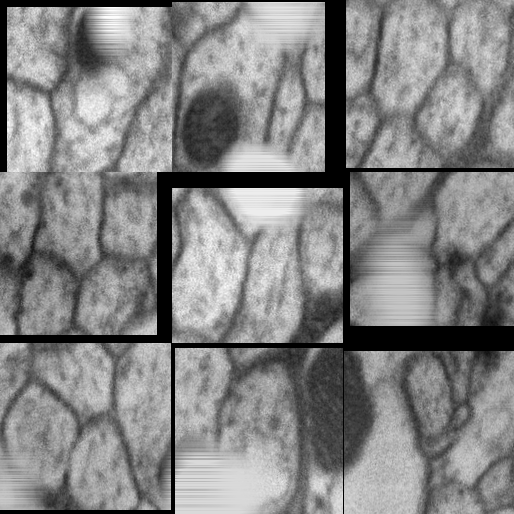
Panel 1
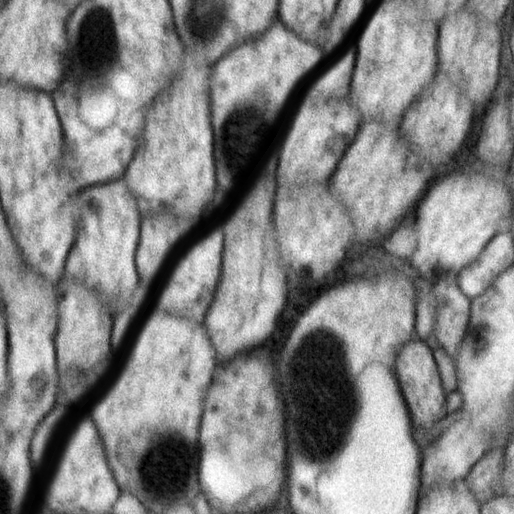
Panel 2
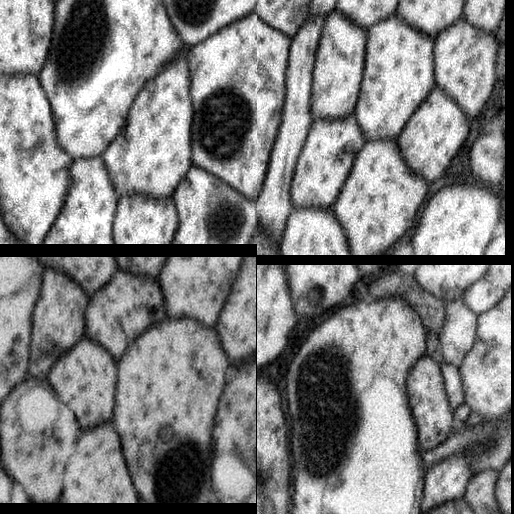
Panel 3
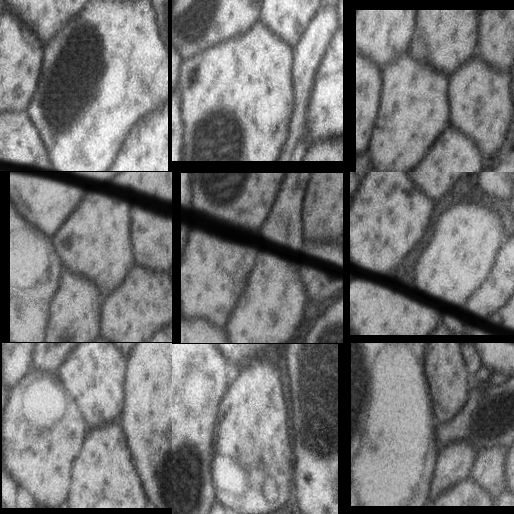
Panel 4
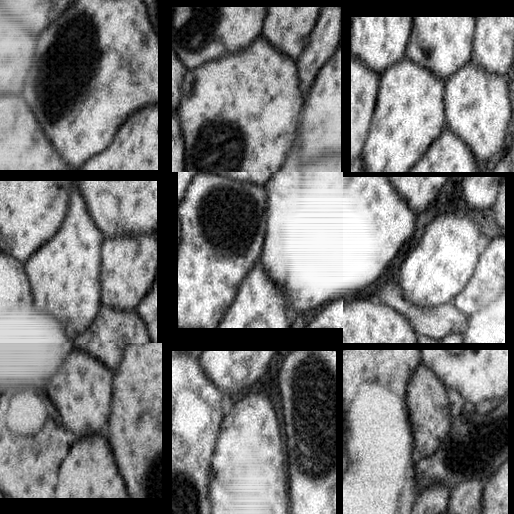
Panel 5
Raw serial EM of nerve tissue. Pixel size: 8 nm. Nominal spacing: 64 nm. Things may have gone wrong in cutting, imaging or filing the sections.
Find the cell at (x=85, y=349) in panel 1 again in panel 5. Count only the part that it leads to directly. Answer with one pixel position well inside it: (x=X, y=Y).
(x=80, y=390)

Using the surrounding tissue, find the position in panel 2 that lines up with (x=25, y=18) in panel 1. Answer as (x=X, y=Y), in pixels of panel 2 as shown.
(x=26, y=16)

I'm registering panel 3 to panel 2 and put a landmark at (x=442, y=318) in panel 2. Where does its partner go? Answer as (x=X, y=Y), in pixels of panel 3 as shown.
(x=450, y=333)

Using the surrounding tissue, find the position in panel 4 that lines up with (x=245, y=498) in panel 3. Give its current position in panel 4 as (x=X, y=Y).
(x=244, y=499)

